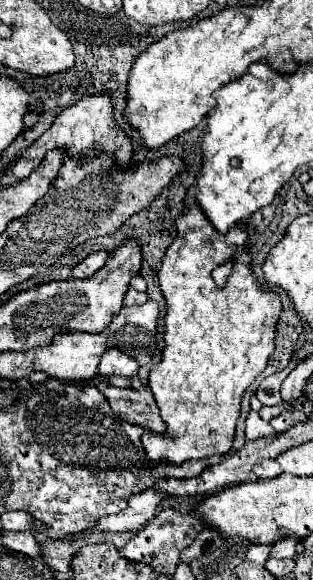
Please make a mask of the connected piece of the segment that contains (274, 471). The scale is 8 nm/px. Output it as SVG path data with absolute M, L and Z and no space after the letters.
M263 460L263 462L257 462L253 466L253 474L257 478L263 478L263 480L269 480L269 478L277 478L281 474L281 466L277 460Z

